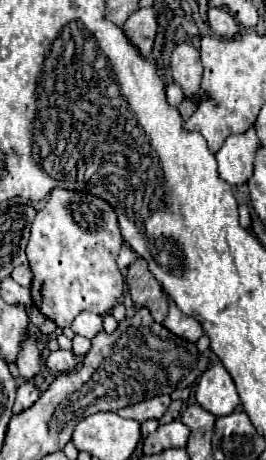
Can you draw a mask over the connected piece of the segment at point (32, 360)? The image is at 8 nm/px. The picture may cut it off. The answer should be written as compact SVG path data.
M28 337L22 343L22 351L16 359L16 365L18 365L18 371L24 379L32 379L40 371L40 351L38 351L36 341L32 337Z

